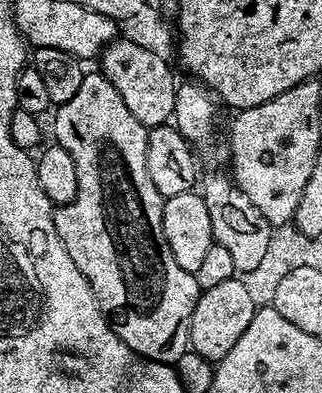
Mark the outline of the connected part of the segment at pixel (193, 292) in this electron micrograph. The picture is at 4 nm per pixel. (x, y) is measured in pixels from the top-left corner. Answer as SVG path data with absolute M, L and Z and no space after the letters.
M88 72L84 81L80 84L80 90L76 92L76 97L70 99L68 103L61 105L57 109L56 124L54 130L55 141L68 150L72 155L72 160L77 168L77 192L76 198L71 204L64 204L55 207L54 221L56 222L56 234L60 234L60 242L64 242L64 250L68 250L72 262L76 262L76 270L88 278L88 286L94 295L94 301L98 303L98 309L110 322L110 329L117 334L119 338L133 350L134 355L156 364L177 365L179 358L188 351L190 343L190 319L194 313L194 307L200 295L200 289L193 272L180 270L176 258L172 258L172 250L168 250L167 239L164 238L163 230L163 202L165 197L162 196L156 186L153 185L152 178L149 177L147 164L147 134L149 129L142 125L128 110L123 102L122 95L119 94L115 86L111 84L100 72Z

